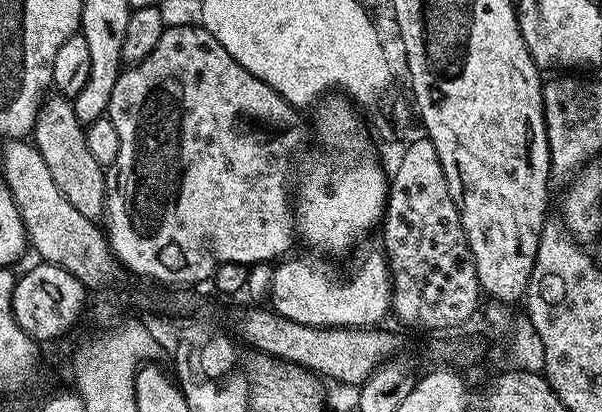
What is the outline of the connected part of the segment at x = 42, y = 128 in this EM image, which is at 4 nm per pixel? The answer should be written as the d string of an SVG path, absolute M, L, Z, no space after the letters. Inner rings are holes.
M50 94L42 101L42 109L34 123L33 143L42 151L42 157L52 170L52 178L56 178L62 192L88 219L98 222L103 219L108 199L108 183L104 173L104 165L92 158L92 150L88 150L86 128L76 118L73 99L62 94Z

